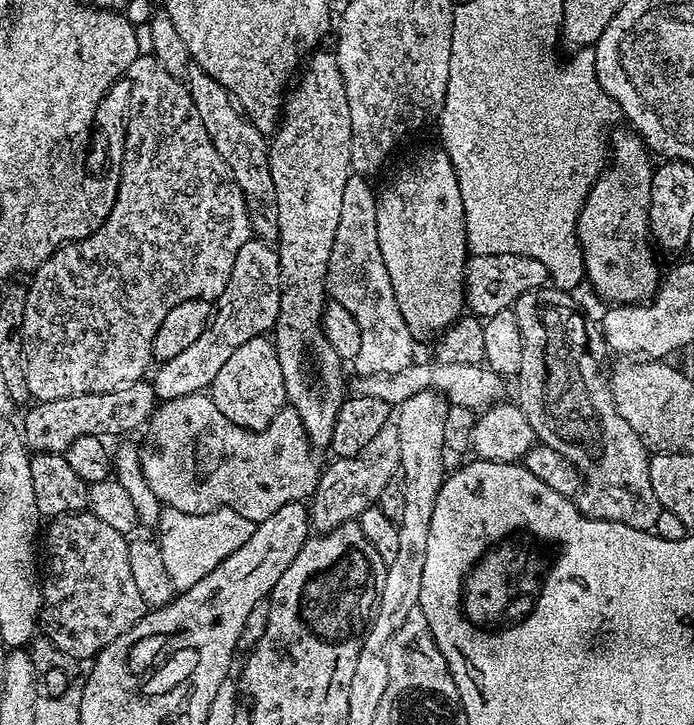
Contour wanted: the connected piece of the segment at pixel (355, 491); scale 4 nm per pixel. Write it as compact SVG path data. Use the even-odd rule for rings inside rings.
M390 422L378 430L377 436L358 454L350 458L336 458L329 468L320 474L316 492L310 498L310 524L317 533L323 534L338 526L355 521L362 510L373 507L379 501L386 482L390 482L400 472L402 449L398 443L398 430Z

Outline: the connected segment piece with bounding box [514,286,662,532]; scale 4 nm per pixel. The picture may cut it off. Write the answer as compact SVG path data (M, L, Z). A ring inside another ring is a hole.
M545 286L530 290L516 299L514 311L522 334L522 366L514 377L515 403L522 414L526 414L526 422L530 422L530 430L534 430L539 443L550 446L550 450L558 454L564 450L563 454L574 458L581 478L574 503L585 518L618 522L628 529L652 532L662 517L662 509L658 494L654 494L654 486L650 486L649 449L644 447L642 438L630 430L626 418L618 414L609 381L596 373L596 360L588 349L588 324L572 298L555 286Z

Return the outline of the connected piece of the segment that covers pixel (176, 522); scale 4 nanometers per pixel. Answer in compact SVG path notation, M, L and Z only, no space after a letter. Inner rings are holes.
M161 507L158 543L174 588L183 590L194 586L194 582L202 582L210 570L230 558L230 554L250 538L253 527L253 521L242 518L242 514L229 508L219 508L210 514L182 514L182 510Z

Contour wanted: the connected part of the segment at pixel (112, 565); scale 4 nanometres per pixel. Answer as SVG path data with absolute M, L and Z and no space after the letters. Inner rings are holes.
M91 510L83 512L70 512L66 516L57 516L49 519L46 524L46 531L42 536L42 544L48 547L48 569L42 572L42 607L40 609L39 627L42 629L43 635L52 643L58 651L65 657L73 656L76 660L91 661L104 648L108 648L120 637L126 634L126 630L130 630L143 618L146 611L146 605L142 600L142 595L138 594L137 584L134 582L133 571L130 570L130 554L128 553L129 537L123 532L114 530L114 526L102 522L102 518L98 518Z

